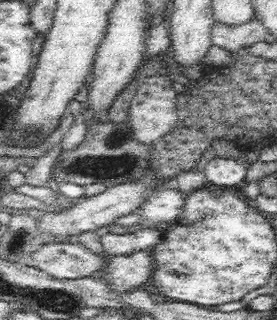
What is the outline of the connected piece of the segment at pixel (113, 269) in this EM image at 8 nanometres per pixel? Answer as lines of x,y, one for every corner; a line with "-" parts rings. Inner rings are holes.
136,250
132,254
113,254
100,275
113,290
122,294
149,285
154,269
152,250

